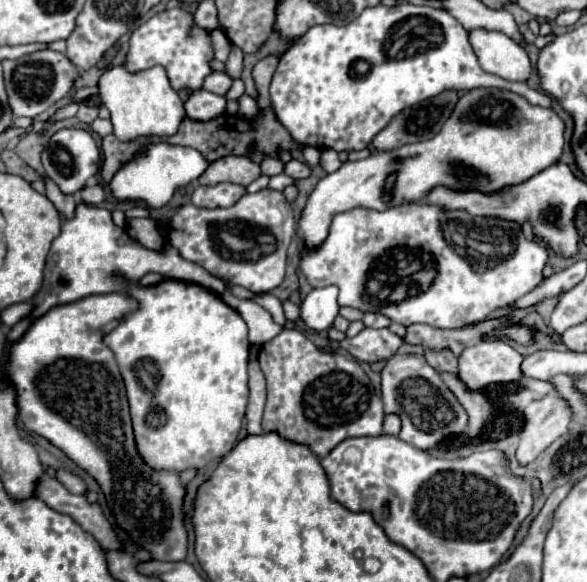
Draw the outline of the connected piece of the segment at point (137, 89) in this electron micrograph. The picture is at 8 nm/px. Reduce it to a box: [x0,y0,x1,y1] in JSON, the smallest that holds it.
[99,67,187,143]

